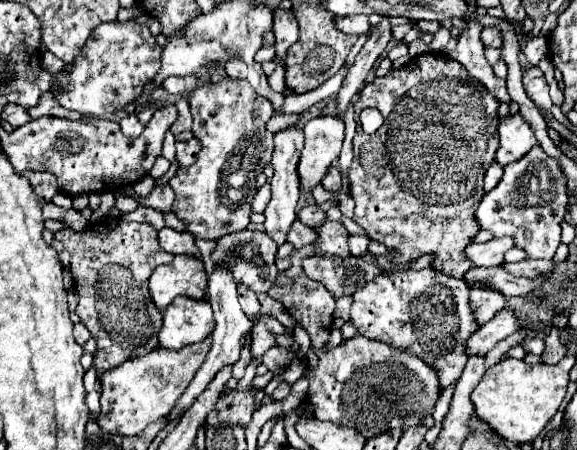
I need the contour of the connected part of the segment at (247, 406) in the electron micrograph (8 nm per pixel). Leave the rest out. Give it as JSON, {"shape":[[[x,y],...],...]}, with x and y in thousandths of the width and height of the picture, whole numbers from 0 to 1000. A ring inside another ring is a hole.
{"shape":[[[433,858],[426,867],[406,867],[406,871],[388,876],[378,889],[374,907],[360,920],[360,933],[357,933],[354,956],[374,951],[381,942],[406,942],[406,947],[426,951],[430,938],[437,933],[444,871],[447,871],[447,862],[444,858]]]}

